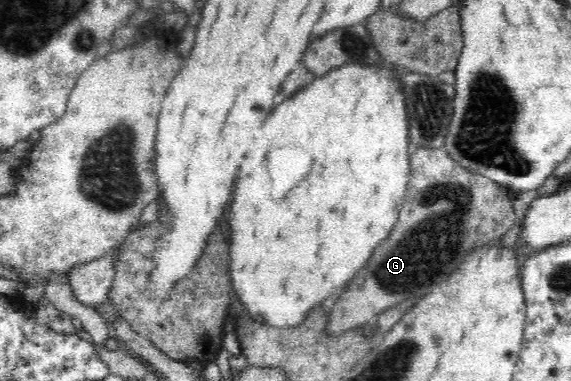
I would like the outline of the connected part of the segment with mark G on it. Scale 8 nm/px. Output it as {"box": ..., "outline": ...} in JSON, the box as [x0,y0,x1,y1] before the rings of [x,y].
{"box":[327,147,515,334],"outline":[[[416,147],[413,153],[410,153],[409,163],[409,181],[397,221],[393,224],[389,236],[375,247],[365,267],[359,269],[355,276],[341,287],[327,327],[327,331],[333,334],[363,326],[380,313],[407,299],[419,299],[429,289],[445,281],[477,244],[487,244],[498,237],[502,238],[505,232],[513,227],[512,199],[515,193],[483,175],[461,167],[449,157],[444,148]]]}

